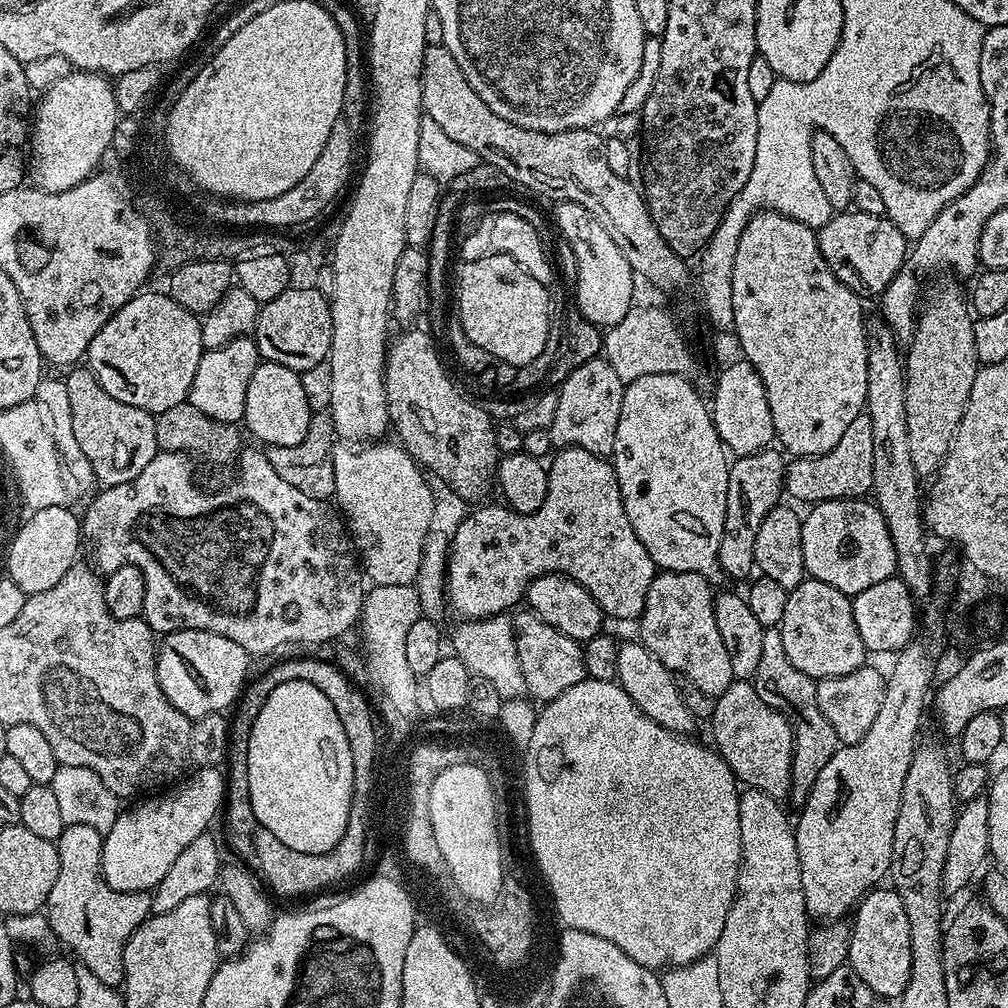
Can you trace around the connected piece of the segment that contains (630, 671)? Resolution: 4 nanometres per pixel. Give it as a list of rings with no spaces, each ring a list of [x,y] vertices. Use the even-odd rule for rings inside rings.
[[[639,642],[633,644],[620,644],[618,650],[618,670],[616,671],[616,680],[620,687],[630,694],[630,698],[658,726],[677,734],[692,734],[695,728],[698,728],[698,721],[694,714],[690,714],[690,709],[686,707],[686,702],[682,702],[682,694],[678,694],[678,686],[674,686],[674,674],[646,646]]]

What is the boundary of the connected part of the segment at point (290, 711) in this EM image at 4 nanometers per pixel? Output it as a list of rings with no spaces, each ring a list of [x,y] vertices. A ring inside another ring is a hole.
[[[282,682],[266,698],[248,735],[246,783],[258,822],[278,842],[302,854],[322,854],[338,846],[350,818],[356,771],[338,710],[318,686]]]

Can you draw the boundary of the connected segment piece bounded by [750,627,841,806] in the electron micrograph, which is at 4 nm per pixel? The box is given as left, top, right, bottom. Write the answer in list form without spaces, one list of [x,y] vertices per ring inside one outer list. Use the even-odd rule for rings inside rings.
[[[779,627],[766,628],[762,634],[762,655],[758,661],[758,670],[754,670],[751,681],[754,690],[758,690],[758,698],[766,702],[774,710],[778,710],[790,722],[794,734],[794,754],[792,755],[792,791],[791,803],[803,806],[808,798],[808,792],[818,782],[818,774],[822,774],[822,766],[834,758],[836,749],[841,742],[838,734],[834,734],[834,726],[826,722],[826,714],[818,706],[816,681],[810,679],[786,654],[786,645],[782,642]]]

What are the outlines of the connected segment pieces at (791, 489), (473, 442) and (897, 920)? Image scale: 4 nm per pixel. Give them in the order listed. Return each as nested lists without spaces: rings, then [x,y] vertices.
[[[867,411],[860,412],[834,450],[826,450],[821,456],[798,456],[787,465],[784,473],[784,491],[796,500],[805,500],[805,505],[821,504],[824,500],[850,500],[864,498],[872,491],[874,478],[873,429]]]
[[[420,326],[404,330],[397,340],[395,337],[387,351],[392,357],[392,364],[387,366],[384,389],[391,427],[394,432],[396,428],[397,434],[400,435],[399,443],[421,469],[427,470],[433,477],[436,475],[454,495],[461,496],[464,500],[476,500],[472,502],[483,501],[488,487],[493,487],[496,465],[499,464],[502,455],[496,445],[494,420],[480,404],[476,405],[474,401],[467,400],[456,389],[455,382],[448,377],[448,372],[436,353],[436,344],[432,341],[431,334],[416,327]]]
[[[877,886],[873,888],[872,891],[867,892],[863,900],[856,905],[854,915],[850,920],[848,941],[850,942],[850,950],[848,951],[847,967],[852,968],[854,974],[858,974],[858,978],[862,978],[862,982],[866,982],[866,986],[872,991],[873,997],[883,998],[890,1001],[895,1001],[900,997],[906,990],[906,982],[910,982],[910,921],[906,919],[906,910],[902,907],[902,898],[898,898],[898,894],[892,891],[891,887]]]

